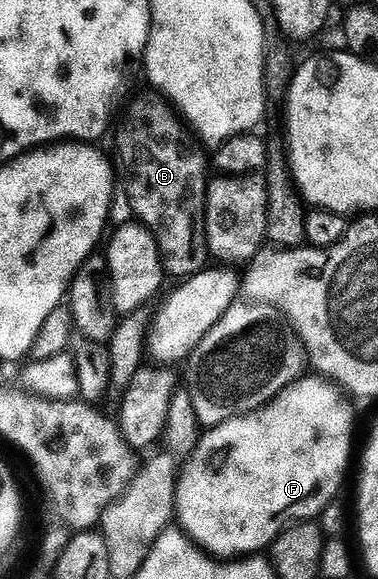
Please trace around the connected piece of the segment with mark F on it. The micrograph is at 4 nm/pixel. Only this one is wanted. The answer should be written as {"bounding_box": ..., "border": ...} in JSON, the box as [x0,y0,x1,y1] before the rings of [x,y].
{"bounding_box":[174,378,354,558],"border":[[[303,378],[293,387],[282,392],[265,408],[251,416],[242,416],[239,420],[229,420],[219,428],[211,428],[199,439],[198,447],[188,456],[186,469],[181,469],[177,477],[177,492],[174,498],[176,520],[181,531],[189,537],[203,552],[214,558],[242,558],[247,554],[258,554],[269,549],[280,533],[294,527],[295,524],[313,521],[321,517],[322,512],[335,499],[338,487],[342,484],[342,475],[350,464],[350,443],[354,440],[354,412],[350,409],[351,401],[337,387],[322,378]]]}

